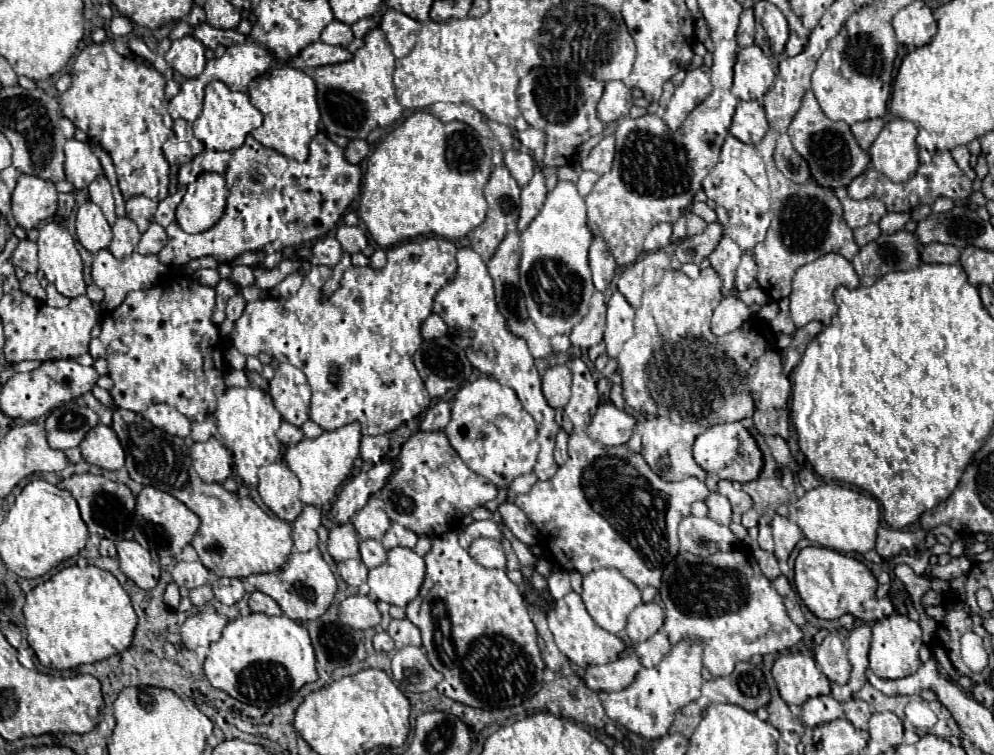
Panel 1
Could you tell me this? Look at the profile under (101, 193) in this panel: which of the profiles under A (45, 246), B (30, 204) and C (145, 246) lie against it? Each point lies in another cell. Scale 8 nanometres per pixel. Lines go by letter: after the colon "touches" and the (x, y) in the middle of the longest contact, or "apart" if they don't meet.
A: apart
B: apart
C: apart

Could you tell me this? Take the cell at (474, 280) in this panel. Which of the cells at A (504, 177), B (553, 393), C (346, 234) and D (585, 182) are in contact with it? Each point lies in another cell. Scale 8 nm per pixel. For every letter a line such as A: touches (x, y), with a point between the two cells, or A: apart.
A: touches (476, 252)
B: touches (544, 396)
C: apart
D: apart

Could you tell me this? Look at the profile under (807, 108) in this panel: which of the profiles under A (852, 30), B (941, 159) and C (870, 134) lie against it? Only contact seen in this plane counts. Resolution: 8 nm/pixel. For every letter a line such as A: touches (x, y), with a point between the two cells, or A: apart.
A: touches (825, 114)
B: touches (854, 178)
C: touches (857, 141)

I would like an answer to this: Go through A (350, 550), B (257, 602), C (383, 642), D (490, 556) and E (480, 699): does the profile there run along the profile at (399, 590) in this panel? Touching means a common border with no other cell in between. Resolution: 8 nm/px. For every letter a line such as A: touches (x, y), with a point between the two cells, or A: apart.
A: apart
B: apart
C: apart
D: apart
E: touches (421, 583)

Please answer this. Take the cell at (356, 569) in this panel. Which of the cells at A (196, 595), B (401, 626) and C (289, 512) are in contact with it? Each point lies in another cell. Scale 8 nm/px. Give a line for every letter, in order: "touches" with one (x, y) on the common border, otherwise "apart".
A: apart
B: apart
C: apart

